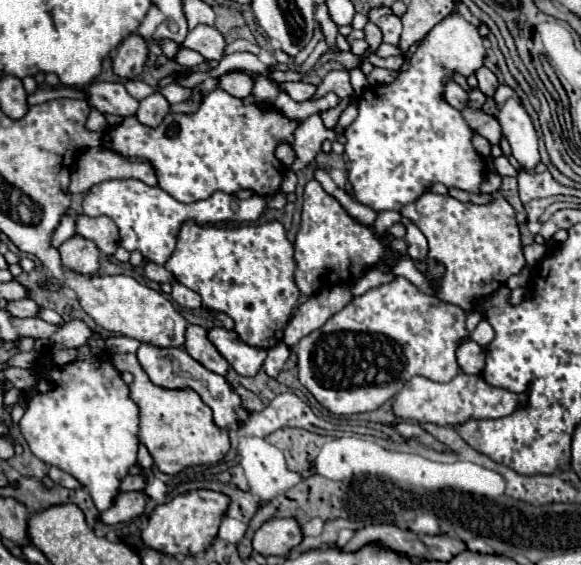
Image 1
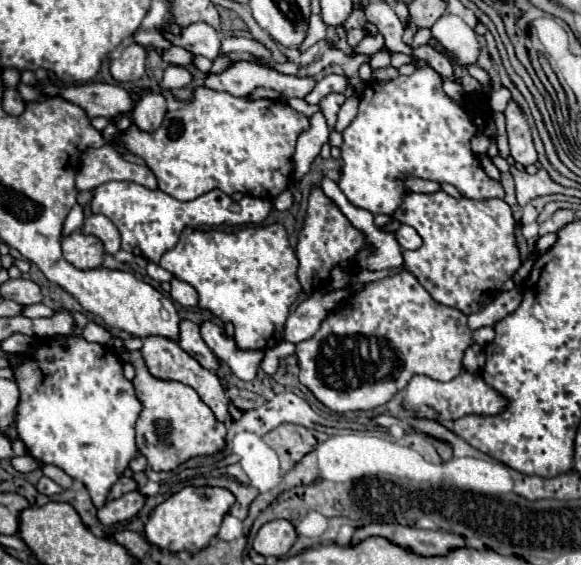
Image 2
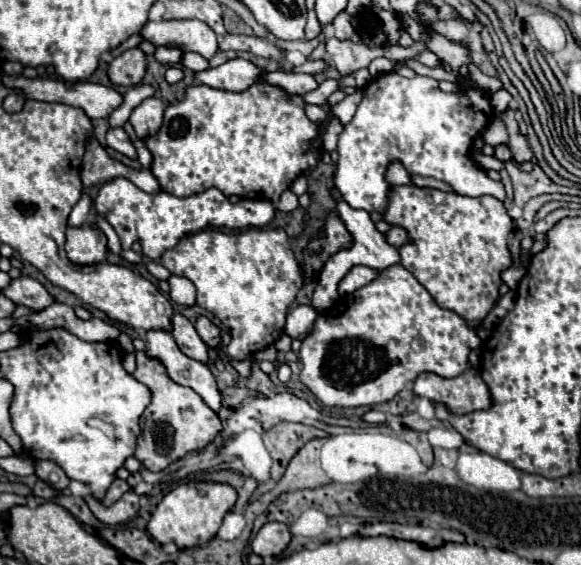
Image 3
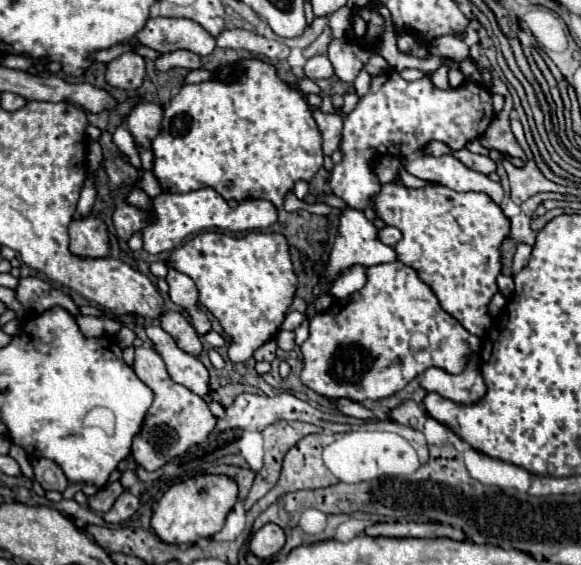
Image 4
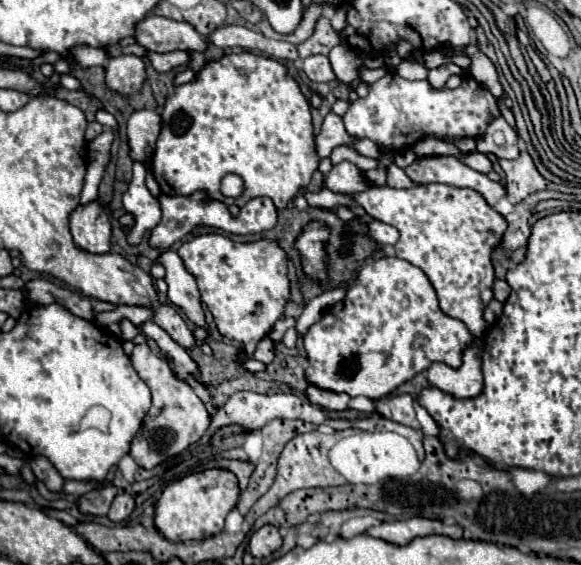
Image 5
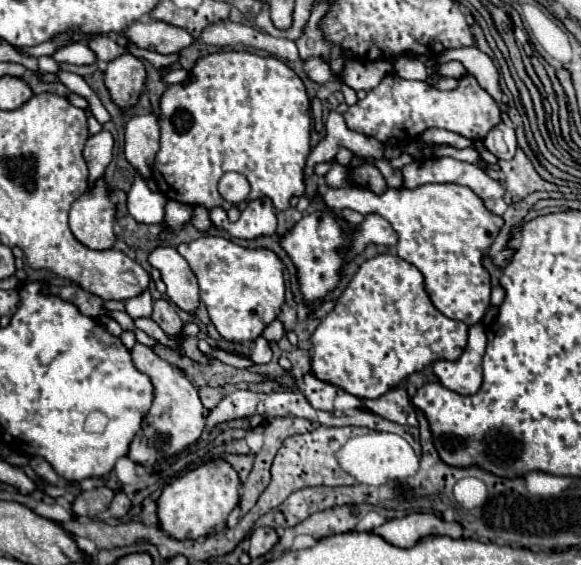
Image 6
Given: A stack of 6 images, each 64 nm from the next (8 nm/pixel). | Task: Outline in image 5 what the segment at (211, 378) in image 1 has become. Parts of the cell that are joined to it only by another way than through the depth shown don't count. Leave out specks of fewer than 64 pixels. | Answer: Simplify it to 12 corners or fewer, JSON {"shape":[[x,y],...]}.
{"shape":[[158,324],[142,326],[170,360],[176,378],[188,382],[200,374],[188,350]]}

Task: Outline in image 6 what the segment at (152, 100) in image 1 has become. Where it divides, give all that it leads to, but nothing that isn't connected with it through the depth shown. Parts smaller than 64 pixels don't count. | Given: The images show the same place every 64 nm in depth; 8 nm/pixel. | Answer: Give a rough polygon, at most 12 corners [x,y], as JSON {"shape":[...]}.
{"shape":[[158,116],[126,124],[126,160],[148,180],[158,152]]}

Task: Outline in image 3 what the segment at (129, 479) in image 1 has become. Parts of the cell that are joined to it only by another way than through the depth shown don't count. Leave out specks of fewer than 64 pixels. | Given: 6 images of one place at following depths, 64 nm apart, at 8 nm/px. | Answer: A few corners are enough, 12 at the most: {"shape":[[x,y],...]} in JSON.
{"shape":[[116,478],[108,488],[102,504],[112,506],[130,484],[122,478]]}

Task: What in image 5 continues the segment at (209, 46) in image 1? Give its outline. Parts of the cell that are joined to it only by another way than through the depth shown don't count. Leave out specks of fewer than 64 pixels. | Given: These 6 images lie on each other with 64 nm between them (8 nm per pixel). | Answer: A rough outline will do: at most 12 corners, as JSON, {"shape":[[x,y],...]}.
{"shape":[[150,14],[136,26],[148,52],[204,52],[192,24]]}

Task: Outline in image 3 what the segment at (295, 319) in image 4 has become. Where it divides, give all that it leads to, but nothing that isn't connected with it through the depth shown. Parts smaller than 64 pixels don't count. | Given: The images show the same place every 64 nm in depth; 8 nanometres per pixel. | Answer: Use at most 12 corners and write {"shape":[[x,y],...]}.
{"shape":[[310,304],[292,308],[284,334],[304,340],[320,312]]}

